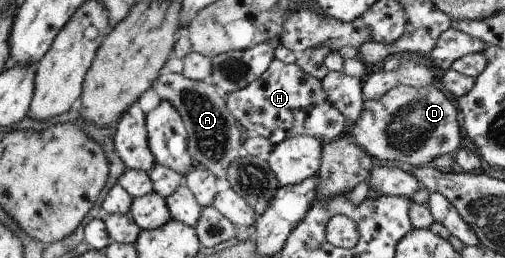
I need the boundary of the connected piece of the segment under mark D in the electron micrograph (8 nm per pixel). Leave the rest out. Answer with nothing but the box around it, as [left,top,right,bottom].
[352,85,463,166]

